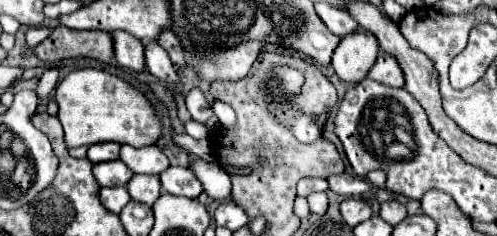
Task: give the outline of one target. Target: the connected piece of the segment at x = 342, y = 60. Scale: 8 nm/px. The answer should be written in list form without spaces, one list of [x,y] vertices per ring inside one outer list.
[[[358,28],[356,32],[344,36],[332,54],[332,66],[340,80],[360,82],[368,76],[372,64],[378,58],[378,40],[368,30]]]

